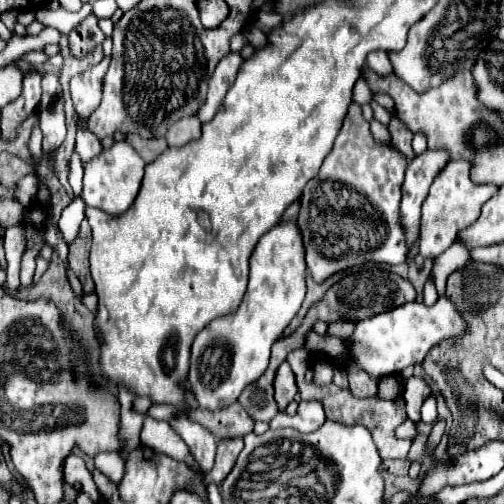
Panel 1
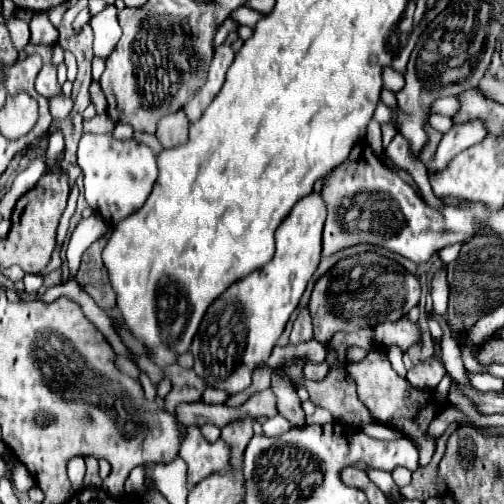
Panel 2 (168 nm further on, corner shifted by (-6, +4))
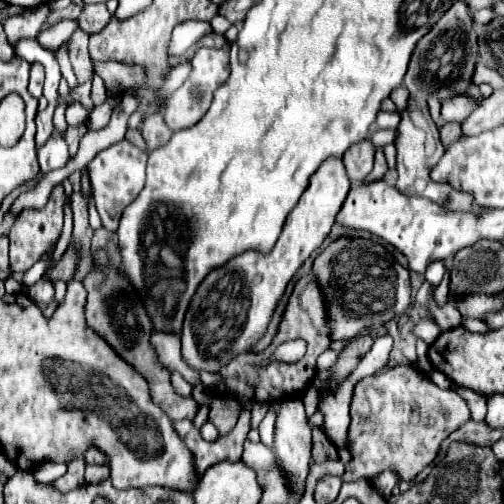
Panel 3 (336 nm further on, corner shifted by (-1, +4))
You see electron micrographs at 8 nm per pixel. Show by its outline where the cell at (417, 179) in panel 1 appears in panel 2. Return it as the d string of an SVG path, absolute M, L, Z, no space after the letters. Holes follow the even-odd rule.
M471 119L465 123L453 125L441 139L437 155L433 159L433 169L439 171L447 167L447 161L451 161L455 155L459 155L463 149L483 141L487 137L487 125L483 119Z

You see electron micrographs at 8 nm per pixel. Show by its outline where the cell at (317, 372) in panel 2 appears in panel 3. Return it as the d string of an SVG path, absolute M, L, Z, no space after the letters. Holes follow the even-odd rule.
M334 341L334 343L330 343L330 349L324 351L324 353L318 357L318 361L316 361L316 369L314 369L314 377L312 377L312 379L316 379L318 373L320 373L322 369L328 369L328 367L334 365L336 355L338 355L338 351L342 349L342 345L344 345L344 341Z

